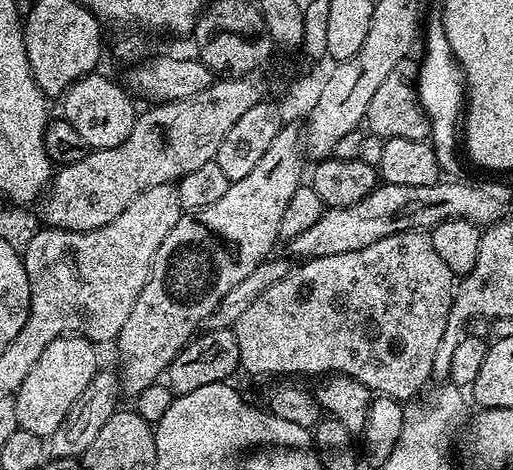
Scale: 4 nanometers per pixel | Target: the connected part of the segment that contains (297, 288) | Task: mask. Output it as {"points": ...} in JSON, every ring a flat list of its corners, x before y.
{"points":[[423,230,402,232,393,234,389,238,381,238,381,242,373,242,373,246,365,246,365,250,353,250,349,254,329,254,325,258,302,261,298,266,292,267,291,273,281,278,277,286,269,286,269,290,262,292,257,302,253,302,253,306,249,306,249,310,245,310,241,318,237,318,234,329,240,369,244,373,252,372,255,376,295,376,298,372,304,372,307,376,316,375,315,377,320,374,338,374,361,382,373,394,387,396,400,402,414,401,422,393,419,391,426,386,427,380,432,377,433,358,437,354,438,344,441,343,441,334,445,334,445,322,449,322,449,310,455,297,456,287,456,277,449,270,449,266,441,262,437,250,433,250,430,235]]}

